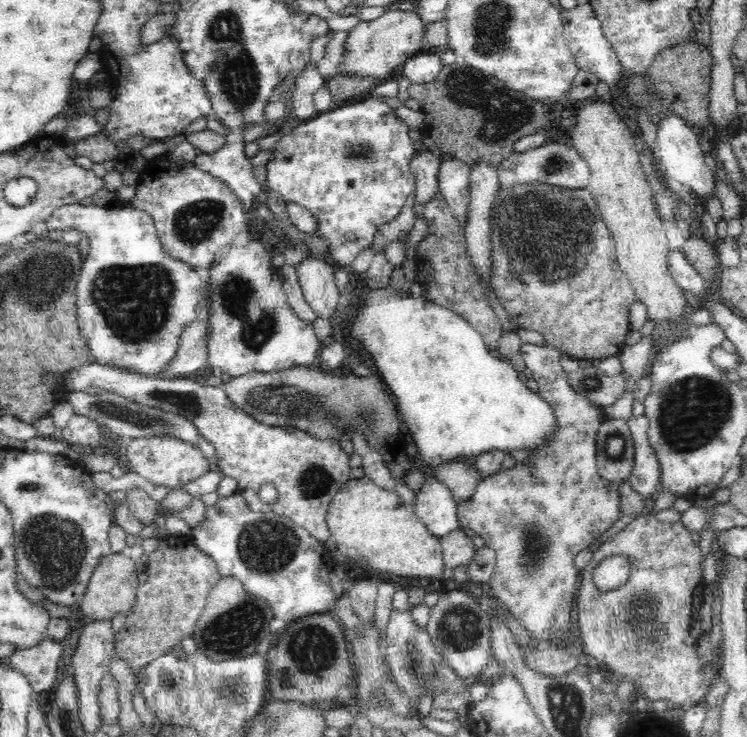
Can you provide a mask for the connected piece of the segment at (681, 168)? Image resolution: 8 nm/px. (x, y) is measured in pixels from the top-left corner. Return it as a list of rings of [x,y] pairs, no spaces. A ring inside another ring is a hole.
[[[664,113],[657,124],[656,146],[663,170],[680,186],[690,187],[690,192],[705,202],[716,193],[716,176],[704,161],[704,152],[698,143],[699,134],[678,113]]]

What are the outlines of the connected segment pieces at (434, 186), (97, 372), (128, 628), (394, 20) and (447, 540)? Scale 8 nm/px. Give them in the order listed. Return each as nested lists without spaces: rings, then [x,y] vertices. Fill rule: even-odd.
[[[429,150],[413,158],[410,168],[415,177],[415,202],[418,204],[426,204],[439,191],[441,160],[438,153]]]
[[[96,362],[78,367],[76,370],[65,376],[67,393],[86,391],[89,387],[98,387],[101,391],[124,396],[137,404],[172,412],[190,420],[198,429],[201,437],[212,443],[216,448],[216,456],[220,458],[220,462],[217,465],[218,472],[221,473],[222,477],[231,476],[237,480],[235,492],[242,493],[253,512],[274,512],[279,516],[289,517],[290,520],[298,524],[298,526],[302,526],[320,542],[331,538],[331,532],[326,521],[327,509],[334,495],[342,488],[345,482],[351,479],[353,469],[350,467],[349,455],[342,450],[338,438],[318,438],[300,429],[267,426],[258,423],[254,418],[247,415],[245,411],[232,405],[223,386],[204,386],[202,377],[163,378],[158,375],[146,376],[142,373],[130,372],[129,369],[122,368],[121,366],[105,365]],[[263,486],[274,486],[274,490],[277,490],[278,497],[274,502],[266,502],[262,498],[260,490],[262,490]]]
[[[171,535],[163,537],[158,548],[148,555],[145,573],[147,580],[135,589],[135,603],[126,616],[124,628],[114,640],[116,656],[126,660],[128,666],[134,668],[134,674],[143,670],[141,683],[144,670],[154,660],[180,645],[188,634],[193,634],[210,590],[222,577],[213,557],[199,549],[192,538]]]
[[[388,10],[370,22],[360,21],[349,32],[344,50],[342,72],[376,78],[383,82],[391,78],[394,68],[404,64],[410,57],[423,52],[426,24],[413,11]]]
[[[452,530],[445,534],[441,539],[442,556],[446,561],[448,568],[458,568],[458,566],[468,566],[470,560],[476,554],[476,544],[472,541],[472,537],[466,535],[465,530]]]

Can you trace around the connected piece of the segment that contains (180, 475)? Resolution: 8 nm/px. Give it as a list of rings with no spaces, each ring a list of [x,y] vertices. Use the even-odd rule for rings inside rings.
[[[149,437],[128,440],[126,459],[130,463],[132,472],[158,486],[168,486],[177,491],[184,484],[210,472],[210,459],[206,458],[197,446],[190,445],[172,437]]]

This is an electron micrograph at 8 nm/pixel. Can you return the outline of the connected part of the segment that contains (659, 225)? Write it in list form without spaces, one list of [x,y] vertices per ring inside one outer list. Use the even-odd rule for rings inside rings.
[[[587,100],[576,110],[576,126],[572,130],[574,147],[592,170],[587,189],[593,194],[602,218],[615,242],[617,261],[634,289],[635,299],[646,305],[648,319],[675,324],[684,318],[687,300],[667,267],[666,226],[651,203],[650,185],[642,175],[634,135],[618,116],[610,102]]]

